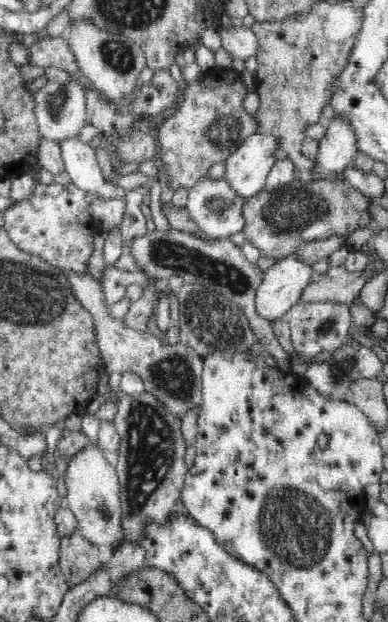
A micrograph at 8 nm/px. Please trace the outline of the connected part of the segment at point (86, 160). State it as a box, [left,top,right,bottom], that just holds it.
[57,137,123,200]

